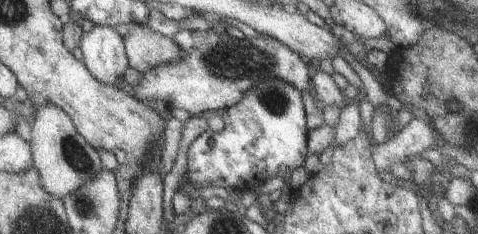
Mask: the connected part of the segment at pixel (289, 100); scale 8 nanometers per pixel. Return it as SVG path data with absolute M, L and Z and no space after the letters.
M264 78L259 80L253 88L249 88L237 104L224 108L221 112L223 130L210 132L205 130L187 147L186 176L197 189L215 186L231 188L237 191L254 191L262 182L273 176L280 176L286 181L287 176L299 166L303 165L306 152L308 130L305 126L305 105L301 101L301 93L291 84L279 78Z

